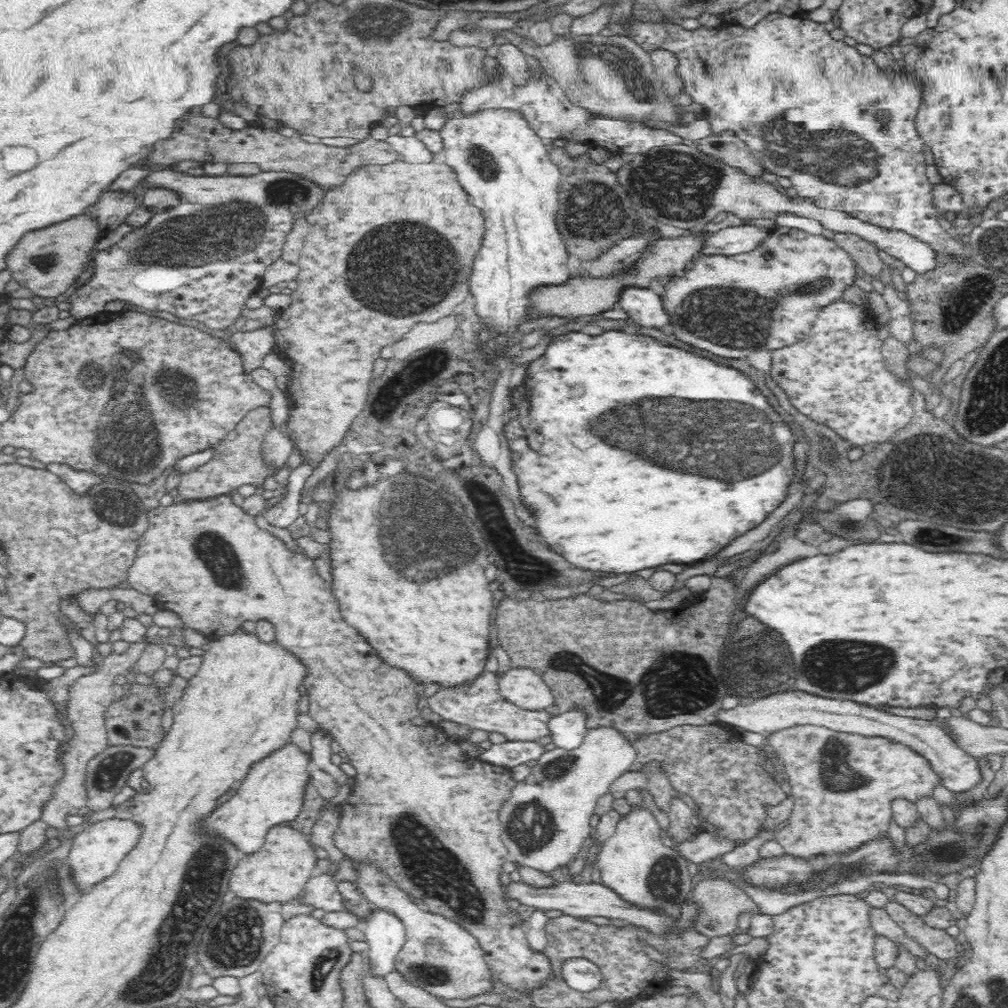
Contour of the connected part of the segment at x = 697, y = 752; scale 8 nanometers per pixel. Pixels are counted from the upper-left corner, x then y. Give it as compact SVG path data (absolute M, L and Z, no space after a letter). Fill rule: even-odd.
M682 724L665 732L642 735L633 744L640 762L636 762L630 770L636 771L643 766L642 762L660 761L674 790L687 794L695 801L699 812L696 820L712 824L714 833L721 840L746 843L754 838L766 818L767 807L774 808L786 798L782 788L760 766L764 762L761 752L753 745L738 740L732 730L724 730L720 726ZM704 738L706 752L702 748Z

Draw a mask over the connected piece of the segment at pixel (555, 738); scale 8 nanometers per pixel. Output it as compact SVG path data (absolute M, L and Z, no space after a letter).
M580 708L566 709L549 720L550 737L556 747L573 750L582 744L587 732L587 713Z

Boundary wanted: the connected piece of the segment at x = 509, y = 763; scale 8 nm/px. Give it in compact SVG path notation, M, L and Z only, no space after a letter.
M508 741L494 744L490 750L482 752L477 758L483 763L512 769L517 765L537 760L544 753L544 746L533 741Z

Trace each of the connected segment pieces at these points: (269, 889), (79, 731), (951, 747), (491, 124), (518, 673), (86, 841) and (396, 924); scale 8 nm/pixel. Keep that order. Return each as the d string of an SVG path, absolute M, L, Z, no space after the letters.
M276 825L265 836L264 846L248 856L242 856L230 878L230 890L246 900L260 902L293 902L304 890L308 880L317 872L317 857L313 844L302 832L292 827Z
M147 640L130 643L123 653L110 652L105 656L98 671L90 675L83 675L73 685L69 686L67 702L67 717L74 730L74 740L69 744L67 751L62 755L66 774L55 784L52 800L44 806L41 819L48 825L54 826L59 832L68 830L66 816L78 814L80 808L87 806L87 787L85 782L88 776L88 764L105 752L108 748L108 732L105 725L105 713L114 702L114 679L119 674L126 673L130 666L136 664L140 654L145 650Z
M796 689L792 692L772 694L770 698L760 699L755 703L743 702L732 709L722 708L717 712L717 720L743 731L760 733L764 737L796 724L826 726L832 731L854 733L864 737L888 737L928 759L934 772L942 779L943 785L953 793L966 792L982 780L979 760L959 748L953 738L934 721L899 716L849 700L819 697Z
M488 108L474 112L463 109L447 118L442 130L442 152L446 164L452 166L462 188L468 192L470 202L478 206L486 220L486 234L482 248L474 260L470 274L470 292L475 300L475 313L489 327L486 350L492 350L492 361L497 355L506 356L520 349L520 339L514 337L522 322L526 322L528 292L543 285L562 285L571 278L567 261L571 259L556 227L558 212L558 184L560 171L534 129L520 112L504 108Z
M511 667L499 676L499 685L504 698L520 708L541 711L555 704L553 690L530 667Z
M114 816L95 824L84 823L84 831L72 838L68 863L76 879L77 888L87 888L110 877L119 867L121 860L138 844L142 824L124 816Z
M372 911L362 931L368 942L365 973L384 977L394 971L394 956L404 944L404 925L386 911Z

